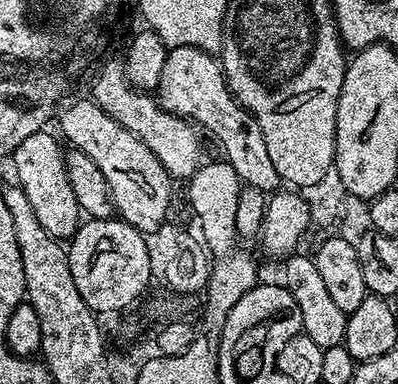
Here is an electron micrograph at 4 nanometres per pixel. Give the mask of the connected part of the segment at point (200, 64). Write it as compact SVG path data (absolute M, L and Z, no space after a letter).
M195 47L169 48L156 88L156 98L168 113L193 121L203 132L211 131L226 154L223 155L224 162L236 169L236 177L240 177L247 188L274 193L283 186L268 154L260 121L256 121L249 109L238 104L226 84L226 74L222 72L217 54Z

